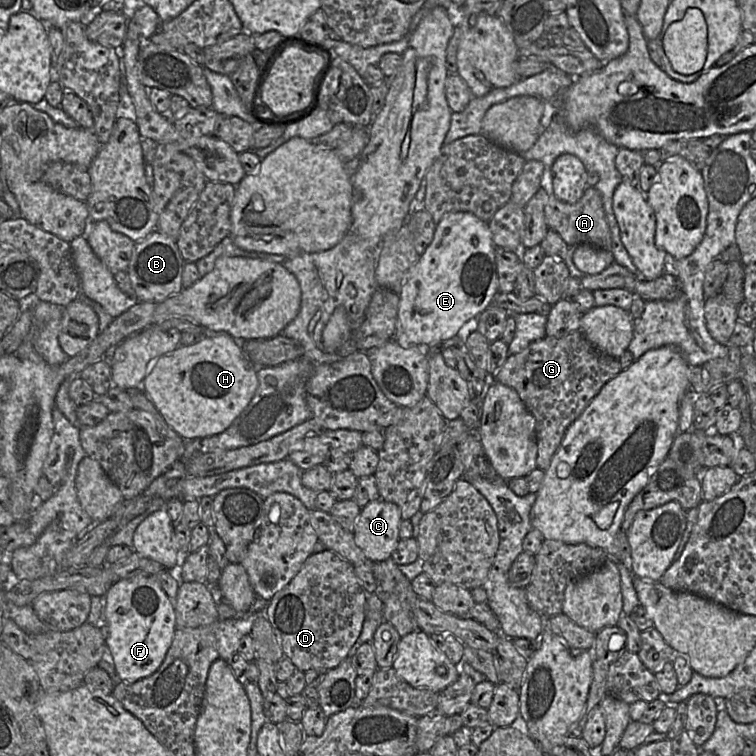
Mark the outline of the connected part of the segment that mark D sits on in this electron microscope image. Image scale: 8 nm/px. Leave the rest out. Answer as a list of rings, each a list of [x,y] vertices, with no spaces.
[[[324,550],[318,553],[312,553],[304,562],[298,573],[292,578],[292,580],[279,592],[277,592],[267,604],[265,611],[265,617],[271,624],[275,635],[281,645],[284,657],[288,658],[296,669],[305,672],[307,670],[315,670],[318,672],[327,672],[328,670],[339,665],[344,659],[346,659],[351,647],[359,637],[363,621],[366,616],[366,599],[367,592],[361,586],[359,580],[355,576],[354,566],[342,558],[339,554],[331,550]]]

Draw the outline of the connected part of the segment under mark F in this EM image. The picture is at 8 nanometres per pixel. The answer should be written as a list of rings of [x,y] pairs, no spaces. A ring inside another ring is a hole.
[[[148,575],[135,576],[113,583],[106,592],[105,599],[104,619],[107,624],[105,644],[112,657],[118,679],[133,684],[149,677],[162,664],[174,637],[176,630],[174,600],[171,600],[157,581]]]

